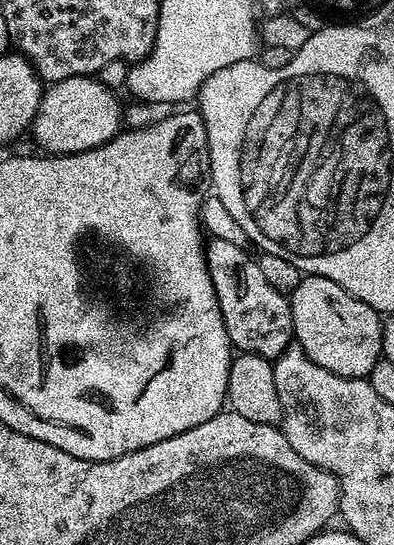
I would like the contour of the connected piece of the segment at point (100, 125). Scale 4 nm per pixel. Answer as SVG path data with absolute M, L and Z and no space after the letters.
M78 75L77 77L65 77L61 81L50 84L44 90L43 100L35 114L35 121L31 124L30 134L35 134L35 139L40 143L44 152L52 155L72 155L88 151L94 147L100 147L107 143L113 136L119 134L124 126L123 113L124 108L119 107L119 95L100 83L98 78L89 75Z

